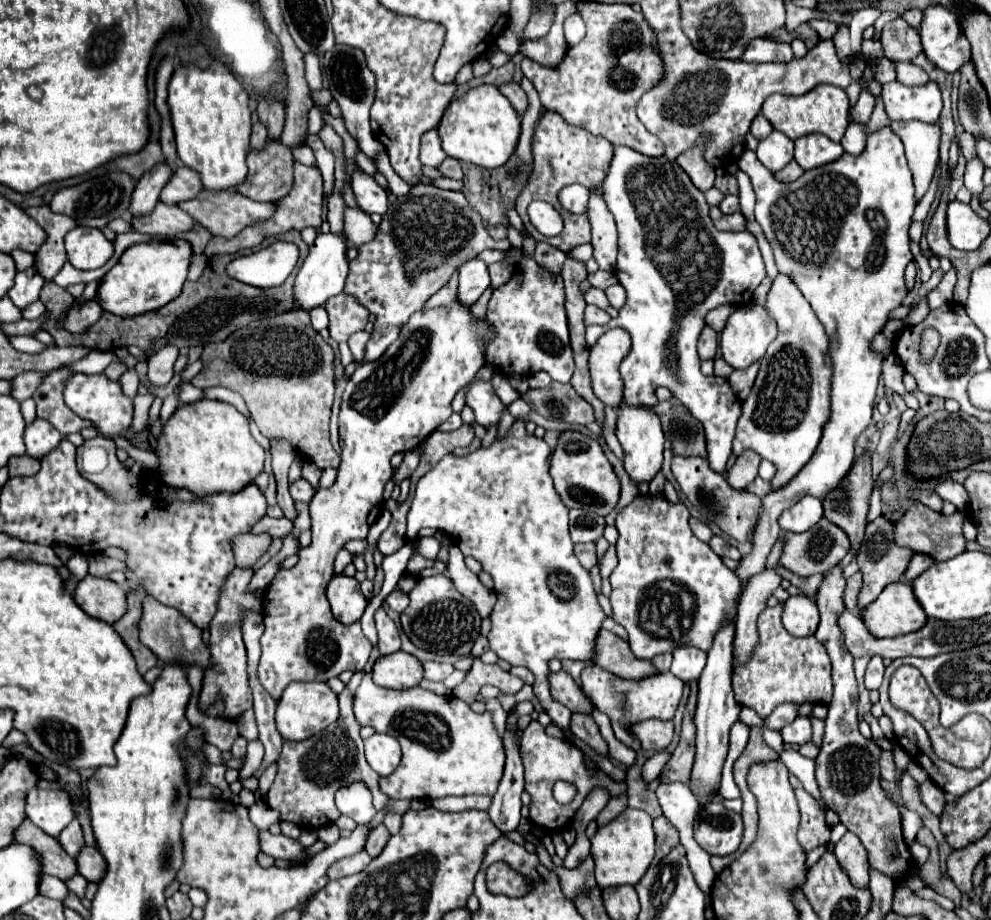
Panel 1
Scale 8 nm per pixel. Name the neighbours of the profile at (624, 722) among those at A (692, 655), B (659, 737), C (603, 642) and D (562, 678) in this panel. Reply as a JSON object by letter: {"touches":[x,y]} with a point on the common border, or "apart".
{"A":{"touches":[677,677]},"B":{"touches":[640,722]},"C":{"touches":[623,677]},"D":{"touches":[587,697]}}

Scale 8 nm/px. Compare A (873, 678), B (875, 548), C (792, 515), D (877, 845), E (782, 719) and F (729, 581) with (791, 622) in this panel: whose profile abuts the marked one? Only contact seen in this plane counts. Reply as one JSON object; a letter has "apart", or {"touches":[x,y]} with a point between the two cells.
{"A":"apart","B":"apart","C":"apart","D":{"touches":[818,615]},"E":"apart","F":"apart"}

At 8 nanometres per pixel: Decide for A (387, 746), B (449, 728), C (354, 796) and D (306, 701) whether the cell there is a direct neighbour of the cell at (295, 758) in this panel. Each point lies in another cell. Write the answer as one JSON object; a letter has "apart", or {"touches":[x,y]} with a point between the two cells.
{"A":{"touches":[367,760]},"B":{"touches":[353,711]},"C":{"touches":[347,783]},"D":{"touches":[323,729]}}

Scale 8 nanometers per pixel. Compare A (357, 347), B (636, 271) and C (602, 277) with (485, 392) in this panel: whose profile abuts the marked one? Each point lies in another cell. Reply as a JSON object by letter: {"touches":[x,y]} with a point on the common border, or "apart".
{"A":"apart","B":"apart","C":"apart"}

